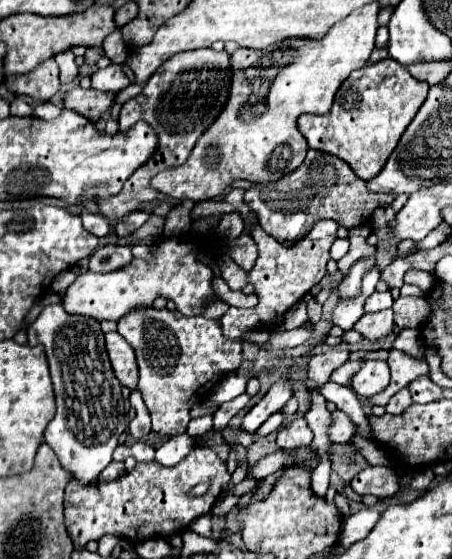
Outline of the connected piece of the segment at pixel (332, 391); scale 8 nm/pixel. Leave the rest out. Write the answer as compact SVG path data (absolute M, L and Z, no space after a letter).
M328 381L326 385L320 387L320 393L322 393L328 401L336 403L336 407L338 407L340 411L344 411L346 415L350 415L350 419L358 425L358 435L360 435L360 437L366 437L366 439L372 437L372 435L370 435L370 429L368 429L368 421L366 421L364 409L362 409L362 405L360 405L360 401L358 401L358 395L356 395L350 387Z

